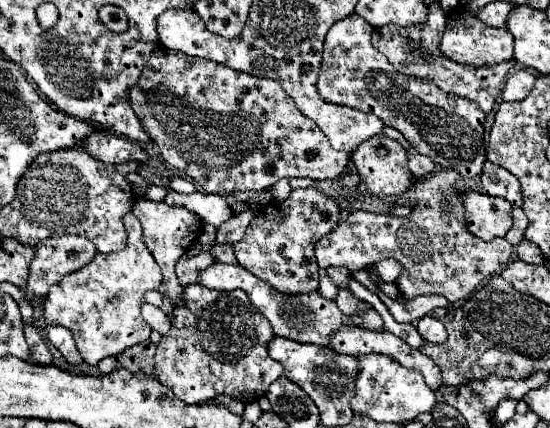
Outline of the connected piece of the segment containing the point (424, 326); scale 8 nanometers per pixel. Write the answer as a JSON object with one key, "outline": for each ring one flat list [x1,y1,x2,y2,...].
{"outline":[[423,316,417,324,417,330,419,334,429,340,429,342,435,342,435,344,441,344,447,340,447,328,445,324,439,320,439,318,433,318,433,316]]}

